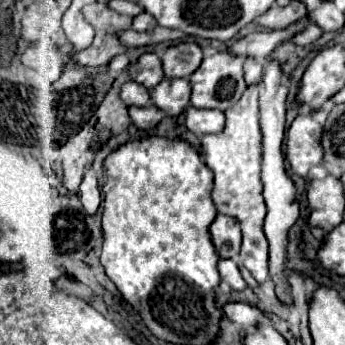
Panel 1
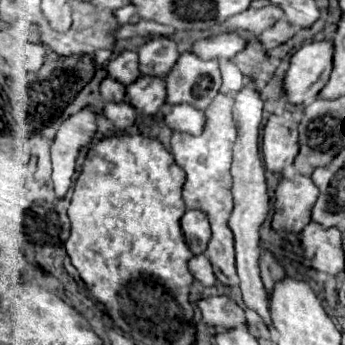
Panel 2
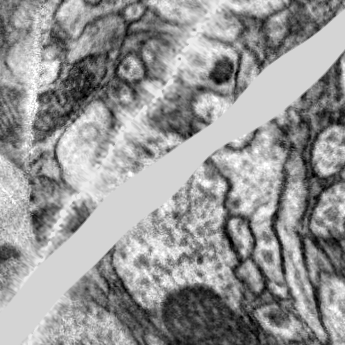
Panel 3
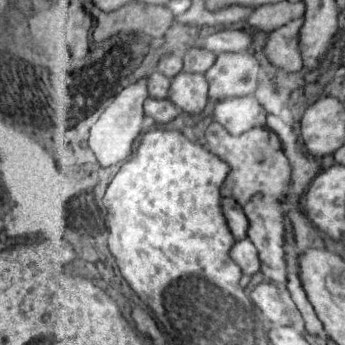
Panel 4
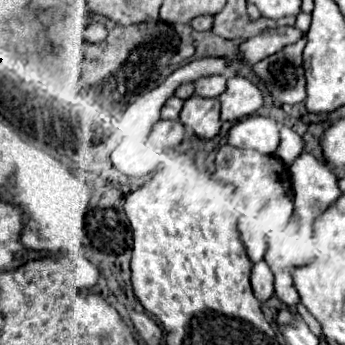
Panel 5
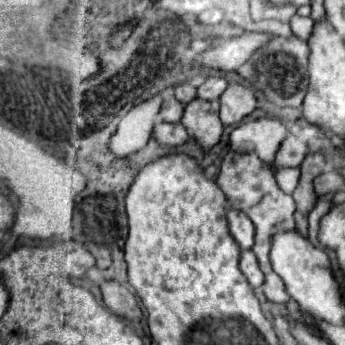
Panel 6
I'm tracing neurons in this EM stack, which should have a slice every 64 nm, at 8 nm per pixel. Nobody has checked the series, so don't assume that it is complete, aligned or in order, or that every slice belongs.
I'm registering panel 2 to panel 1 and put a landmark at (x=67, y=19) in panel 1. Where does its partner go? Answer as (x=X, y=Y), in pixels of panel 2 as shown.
(x=46, y=9)

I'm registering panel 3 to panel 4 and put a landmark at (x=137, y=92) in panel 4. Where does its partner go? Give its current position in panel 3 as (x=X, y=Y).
(x=101, y=103)

